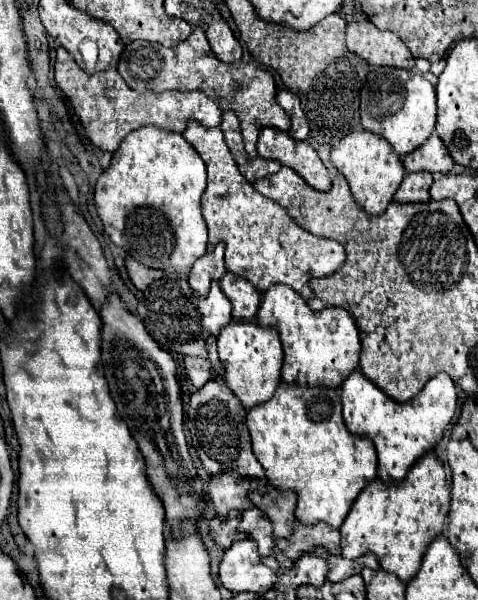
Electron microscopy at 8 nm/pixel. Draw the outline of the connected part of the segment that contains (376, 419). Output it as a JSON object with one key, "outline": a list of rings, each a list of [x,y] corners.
{"outline":[[[354,369],[340,385],[340,399],[346,427],[352,433],[366,435],[374,441],[378,453],[378,477],[384,483],[398,483],[408,469],[442,439],[446,425],[454,417],[458,395],[452,377],[438,373],[412,401],[398,403],[366,379],[360,369]]]}

